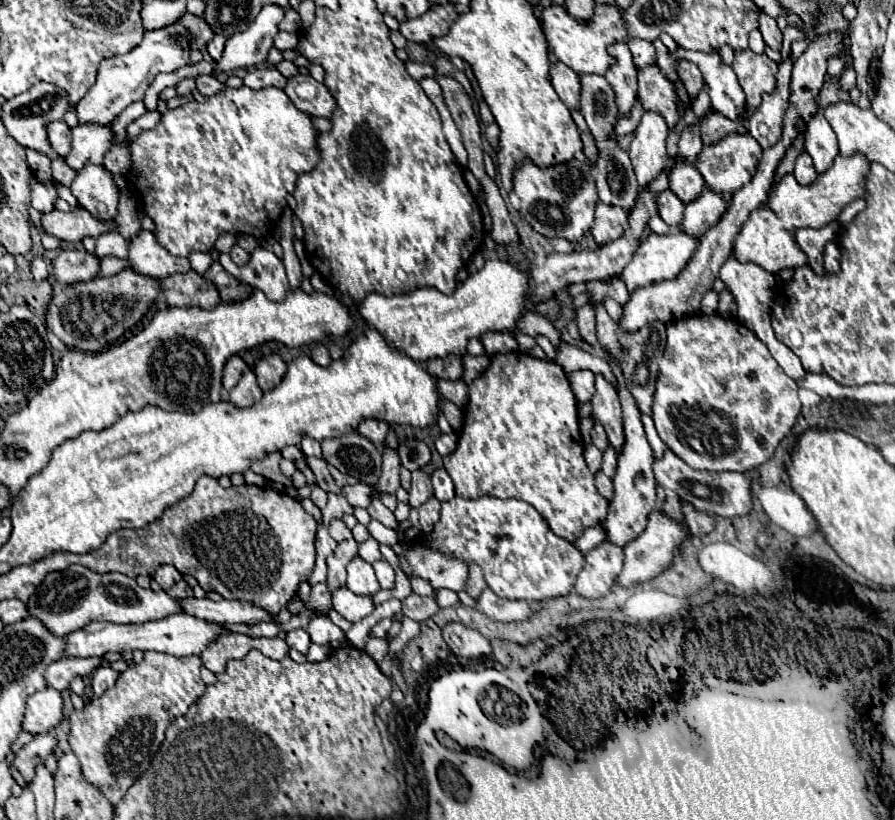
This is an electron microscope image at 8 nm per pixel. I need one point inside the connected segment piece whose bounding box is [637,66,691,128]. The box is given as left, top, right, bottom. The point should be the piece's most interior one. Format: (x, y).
(658, 94)

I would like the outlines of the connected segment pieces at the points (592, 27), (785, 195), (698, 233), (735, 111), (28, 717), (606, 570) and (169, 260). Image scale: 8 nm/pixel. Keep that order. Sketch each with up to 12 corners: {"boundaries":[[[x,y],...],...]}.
{"boundaries":[[[595,4],[585,22],[563,6],[543,10],[557,60],[605,74],[607,48],[629,40],[621,8]],[[865,154],[837,156],[801,186],[793,174],[767,206],[787,230],[823,228],[865,198]],[[705,188],[685,206],[681,230],[701,238],[721,220],[729,200]],[[673,52],[707,80],[713,108],[737,120],[745,94],[721,52]],[[45,688],[27,700],[23,730],[47,732],[63,720],[63,696]],[[605,540],[585,556],[573,592],[603,598],[623,548]],[[153,232],[129,244],[131,268],[153,278],[189,272],[189,260],[165,250]]]}

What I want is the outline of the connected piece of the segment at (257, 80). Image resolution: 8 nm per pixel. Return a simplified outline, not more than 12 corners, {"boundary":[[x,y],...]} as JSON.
{"boundary":[[253,68],[243,84],[249,88],[283,88],[287,78],[277,68]]}

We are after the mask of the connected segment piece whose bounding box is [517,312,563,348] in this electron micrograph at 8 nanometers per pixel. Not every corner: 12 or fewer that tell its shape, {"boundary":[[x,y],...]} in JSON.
{"boundary":[[527,312],[519,322],[519,332],[547,336],[555,348],[563,336],[551,320]]}

